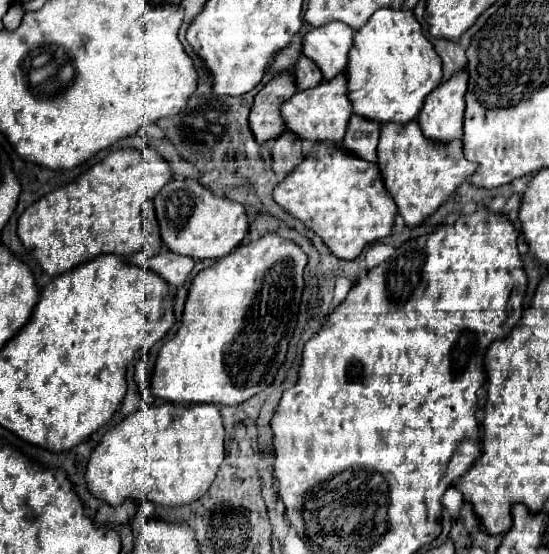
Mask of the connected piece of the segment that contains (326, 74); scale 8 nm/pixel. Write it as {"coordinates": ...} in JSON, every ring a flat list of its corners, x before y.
{"coordinates":[[329,22,313,28,303,36,301,52,317,64,323,80,331,80,345,72,347,56,353,46,353,30,343,22]]}

